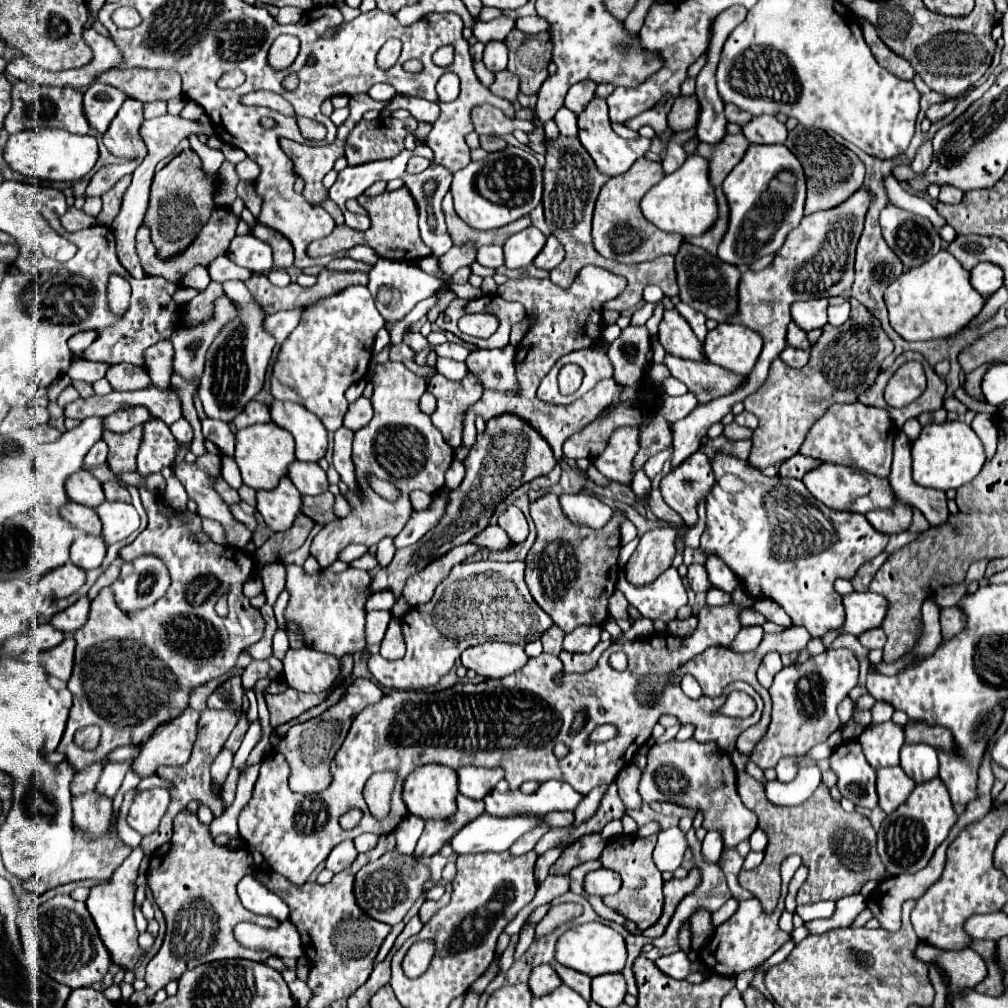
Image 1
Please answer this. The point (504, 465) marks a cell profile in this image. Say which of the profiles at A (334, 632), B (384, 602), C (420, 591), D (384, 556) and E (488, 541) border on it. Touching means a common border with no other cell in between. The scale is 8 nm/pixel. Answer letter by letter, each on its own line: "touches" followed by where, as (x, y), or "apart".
A: touches (370, 585)
B: touches (386, 589)
C: touches (432, 561)
D: touches (391, 560)
E: touches (479, 532)

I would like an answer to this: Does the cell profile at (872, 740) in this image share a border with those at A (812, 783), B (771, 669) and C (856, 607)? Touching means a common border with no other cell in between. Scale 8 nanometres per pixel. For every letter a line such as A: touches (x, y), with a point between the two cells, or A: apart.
A: apart
B: apart
C: apart

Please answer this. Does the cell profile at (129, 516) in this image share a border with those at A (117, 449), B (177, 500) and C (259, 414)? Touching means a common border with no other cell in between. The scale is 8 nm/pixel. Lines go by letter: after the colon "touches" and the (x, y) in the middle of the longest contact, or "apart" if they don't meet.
A: apart
B: apart
C: apart

